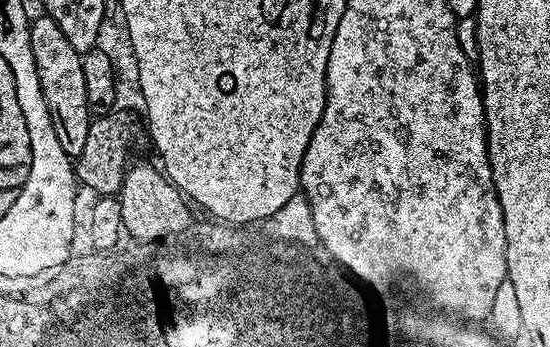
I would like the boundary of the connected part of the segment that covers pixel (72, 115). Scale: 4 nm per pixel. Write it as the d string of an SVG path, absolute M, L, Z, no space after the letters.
M49 16L30 22L29 43L33 51L33 63L37 67L41 95L53 123L53 135L57 135L57 143L61 143L61 151L65 151L67 157L77 158L85 148L85 139L93 120L85 103L85 75L81 72L83 58L75 50L73 43L65 39L65 31L61 31L61 27L57 27L55 20Z

